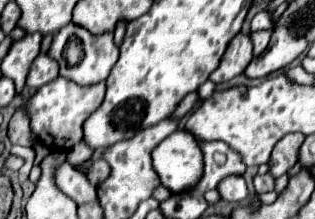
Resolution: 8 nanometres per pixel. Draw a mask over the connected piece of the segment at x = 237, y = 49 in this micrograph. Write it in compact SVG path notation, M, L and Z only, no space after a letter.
M236 34L230 40L230 44L228 44L220 64L218 64L218 68L210 74L210 80L216 82L216 84L228 82L234 76L242 74L246 70L246 66L250 64L250 60L252 60L250 36L248 34Z

